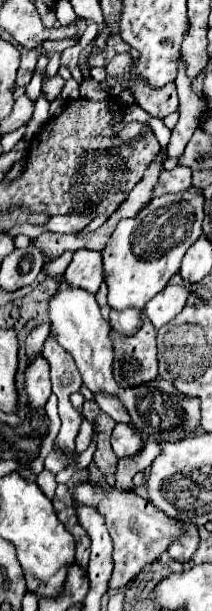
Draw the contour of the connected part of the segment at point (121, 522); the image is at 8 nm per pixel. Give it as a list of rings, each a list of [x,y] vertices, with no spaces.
[[[88,482],[76,488],[76,500],[80,504],[96,506],[106,518],[106,526],[114,542],[114,572],[108,582],[110,588],[122,588],[124,584],[128,584],[144,570],[144,566],[154,562],[158,554],[162,554],[170,546],[170,542],[180,538],[180,534],[184,532],[182,522],[162,514],[152,502],[136,496],[134,492],[118,492],[116,488],[100,488],[98,484]]]

